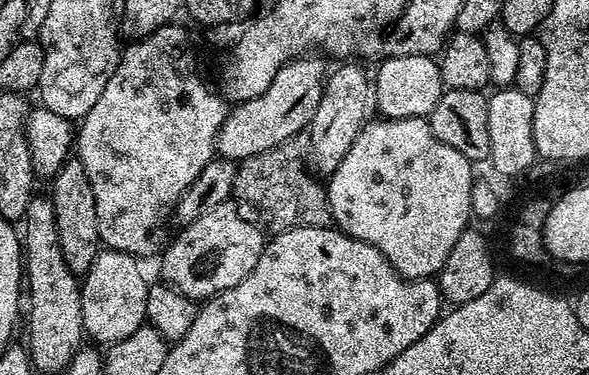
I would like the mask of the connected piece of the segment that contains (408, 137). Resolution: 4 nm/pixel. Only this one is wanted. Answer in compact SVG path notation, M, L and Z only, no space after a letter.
M373 118L361 127L351 150L327 180L331 220L336 227L356 240L375 246L406 280L436 277L447 262L447 254L459 242L459 234L470 227L471 190L474 165L459 150L447 146L431 130L428 119Z

